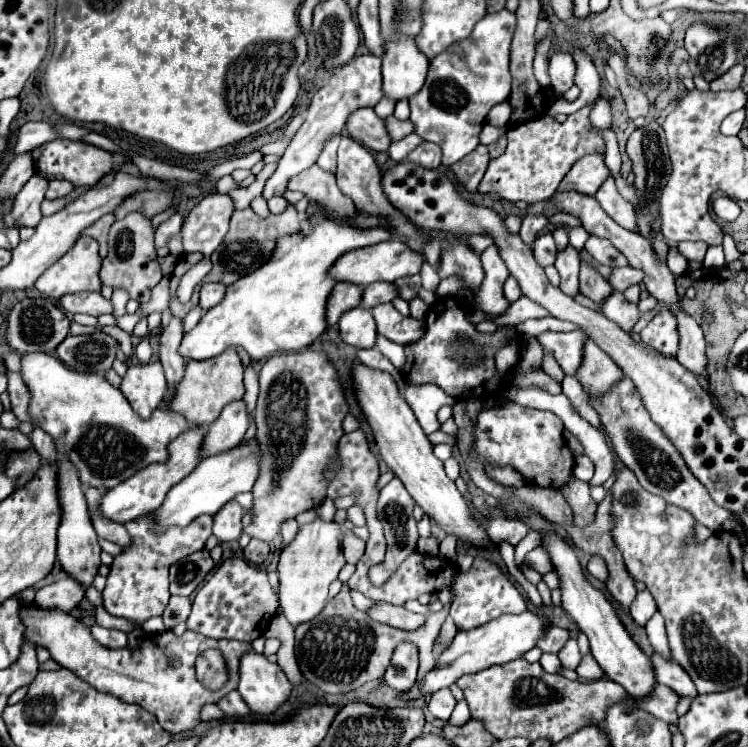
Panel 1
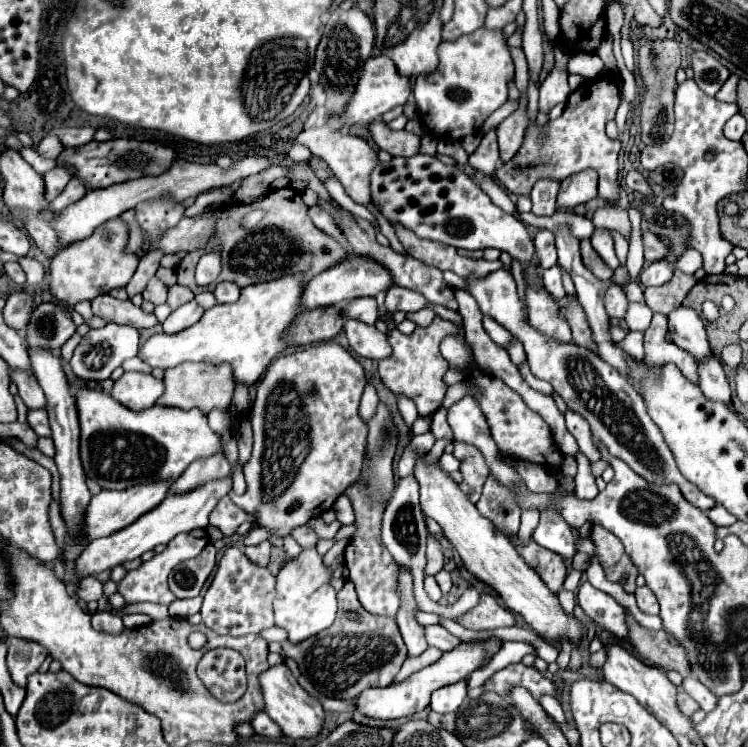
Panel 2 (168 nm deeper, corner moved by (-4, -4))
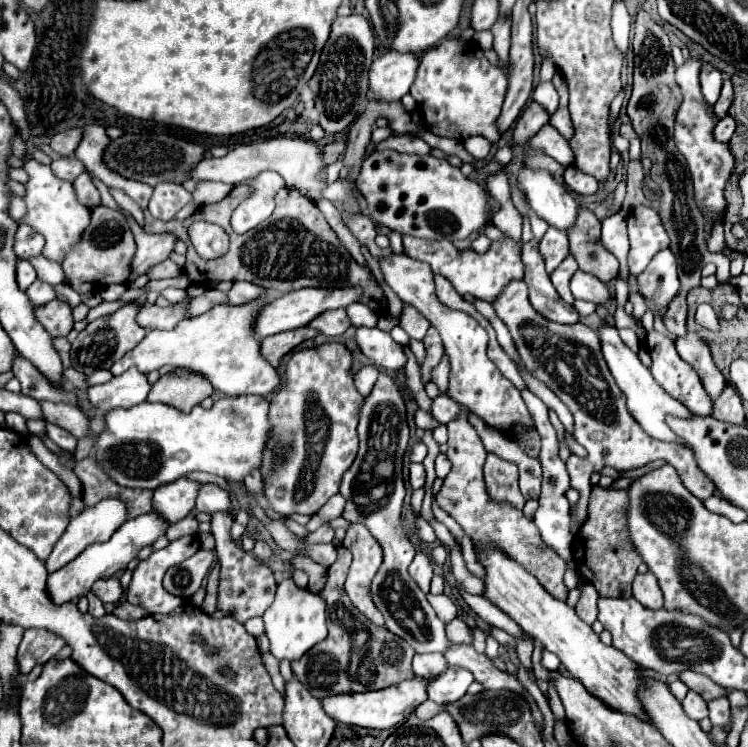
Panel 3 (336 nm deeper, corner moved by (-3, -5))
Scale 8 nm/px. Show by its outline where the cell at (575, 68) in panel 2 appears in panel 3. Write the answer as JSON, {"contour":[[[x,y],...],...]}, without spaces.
{"contour":[[[552,81],[540,82],[532,94],[532,100],[539,103],[549,114],[553,114],[557,110],[559,95]]]}

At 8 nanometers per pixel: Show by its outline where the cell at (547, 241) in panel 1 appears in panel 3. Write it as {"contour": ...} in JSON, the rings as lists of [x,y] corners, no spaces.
{"contour":[[[553,226],[545,232],[545,236],[539,242],[539,254],[545,260],[545,268],[551,274],[559,262],[569,254],[569,238],[563,234],[563,230],[555,230]]]}

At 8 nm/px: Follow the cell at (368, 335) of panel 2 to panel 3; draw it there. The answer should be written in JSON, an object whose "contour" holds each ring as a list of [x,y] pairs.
{"contour":[[[357,328],[357,344],[361,352],[377,366],[387,372],[403,370],[407,356],[401,344],[397,344],[389,332],[379,328]]]}

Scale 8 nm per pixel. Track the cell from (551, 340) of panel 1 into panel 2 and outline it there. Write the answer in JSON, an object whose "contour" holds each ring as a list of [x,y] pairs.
{"contour":[[[526,287],[526,299],[530,307],[530,325],[536,331],[546,337],[556,337],[556,341],[572,341],[568,323],[558,315],[558,305],[544,291]]]}

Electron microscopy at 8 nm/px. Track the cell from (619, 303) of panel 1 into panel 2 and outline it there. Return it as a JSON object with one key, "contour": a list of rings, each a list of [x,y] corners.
{"contour":[[[612,285],[606,295],[604,295],[604,305],[606,305],[606,313],[610,315],[610,319],[624,319],[626,309],[628,309],[628,299],[622,291],[622,287]]]}

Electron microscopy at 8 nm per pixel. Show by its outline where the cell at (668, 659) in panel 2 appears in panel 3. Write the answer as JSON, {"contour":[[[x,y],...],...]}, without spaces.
{"contour":[[[685,670],[679,678],[689,686],[689,690],[701,694],[705,700],[715,700],[715,698],[721,698],[721,696],[729,694],[729,690],[723,690],[721,686],[715,686],[715,682],[711,682],[709,678],[705,678],[697,672],[691,672],[691,670]]]}

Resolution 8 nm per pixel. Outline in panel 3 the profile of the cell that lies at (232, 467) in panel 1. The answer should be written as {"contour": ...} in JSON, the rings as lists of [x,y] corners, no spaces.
{"contour":[[[153,512],[127,520],[107,542],[103,542],[103,544],[91,544],[85,552],[81,552],[67,566],[63,566],[61,570],[49,574],[49,578],[47,578],[47,592],[51,594],[53,602],[57,606],[61,606],[61,604],[71,602],[75,598],[81,598],[81,596],[87,594],[87,590],[91,590],[91,586],[93,586],[95,580],[107,578],[107,576],[115,576],[117,572],[125,570],[127,564],[139,554],[141,548],[153,544],[159,536],[165,534],[167,526],[169,526],[169,522],[163,520],[159,514],[153,514]]]}

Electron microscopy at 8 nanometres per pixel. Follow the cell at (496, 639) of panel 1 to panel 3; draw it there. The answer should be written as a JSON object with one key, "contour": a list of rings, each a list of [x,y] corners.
{"contour":[[[413,678],[413,680],[403,680],[395,686],[375,690],[375,692],[361,692],[361,694],[337,694],[331,698],[323,698],[323,710],[337,722],[349,724],[349,726],[359,726],[359,728],[377,728],[377,730],[387,730],[395,728],[401,722],[405,722],[413,710],[427,700],[427,678]]]}

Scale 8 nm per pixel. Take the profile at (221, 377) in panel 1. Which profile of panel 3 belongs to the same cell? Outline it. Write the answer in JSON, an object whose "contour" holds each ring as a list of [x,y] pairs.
{"contour":[[[175,370],[171,374],[161,376],[147,396],[147,402],[161,402],[167,406],[173,406],[181,412],[189,412],[195,404],[199,404],[203,398],[213,394],[213,386],[187,370]]]}

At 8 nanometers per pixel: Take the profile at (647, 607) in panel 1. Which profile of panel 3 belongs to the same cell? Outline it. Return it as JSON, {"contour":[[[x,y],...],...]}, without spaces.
{"contour":[[[651,572],[635,576],[635,580],[633,580],[633,594],[647,608],[653,608],[653,610],[663,608],[663,594],[659,590],[657,578]]]}

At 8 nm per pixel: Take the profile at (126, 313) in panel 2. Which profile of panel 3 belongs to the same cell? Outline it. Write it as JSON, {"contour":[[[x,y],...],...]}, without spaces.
{"contour":[[[145,304],[137,316],[139,316],[137,322],[147,330],[153,330],[153,328],[173,330],[181,320],[189,318],[189,312],[187,312],[187,304],[173,304],[167,308]]]}

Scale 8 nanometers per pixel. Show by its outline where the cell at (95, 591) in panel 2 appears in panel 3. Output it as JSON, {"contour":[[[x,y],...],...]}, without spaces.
{"contour":[[[111,576],[111,578],[105,578],[105,580],[97,580],[93,584],[93,592],[105,602],[105,604],[117,604],[123,596],[123,588],[121,588],[121,582],[119,578]]]}

